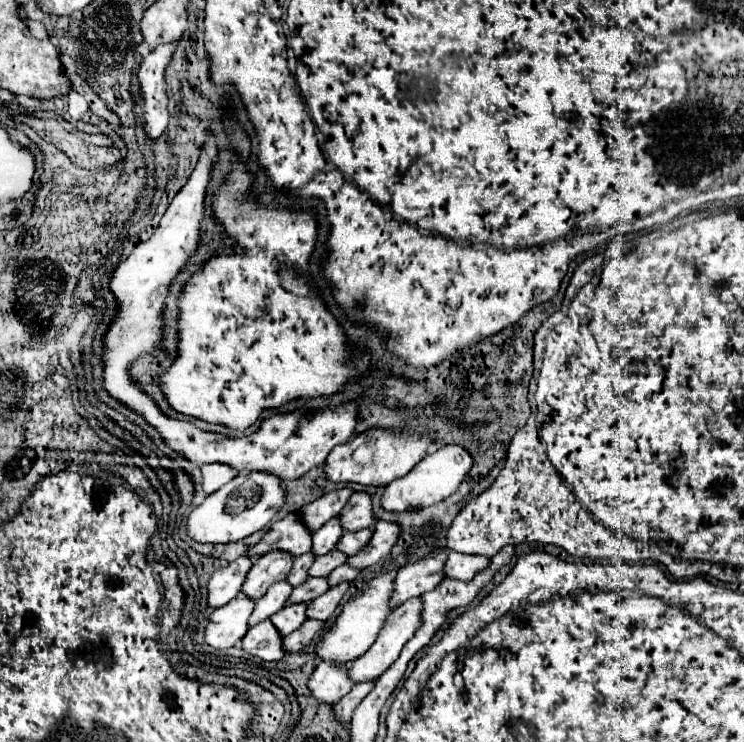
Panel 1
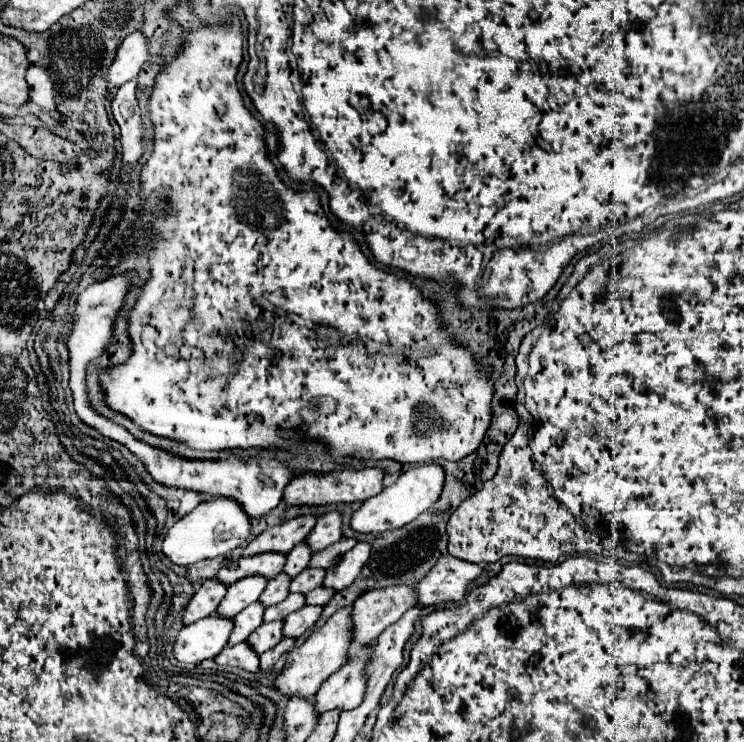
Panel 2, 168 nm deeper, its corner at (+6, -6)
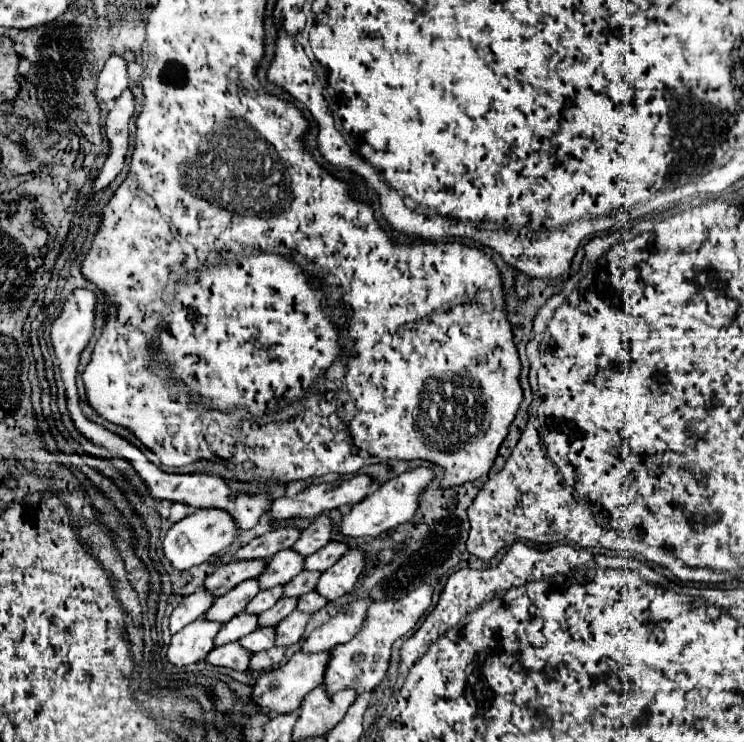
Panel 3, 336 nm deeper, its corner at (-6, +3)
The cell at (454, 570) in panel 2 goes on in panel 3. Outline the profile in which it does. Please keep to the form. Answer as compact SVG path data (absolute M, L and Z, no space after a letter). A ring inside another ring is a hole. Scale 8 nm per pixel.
M422 585L422 587L414 589L412 593L408 593L404 599L372 603L372 607L368 607L368 611L366 611L364 625L354 635L354 639L344 645L336 645L332 649L330 659L326 663L324 681L322 681L326 691L336 693L342 689L354 689L356 695L372 691L386 675L392 643L414 629L418 619L430 607L430 597L432 597L432 589L428 585Z

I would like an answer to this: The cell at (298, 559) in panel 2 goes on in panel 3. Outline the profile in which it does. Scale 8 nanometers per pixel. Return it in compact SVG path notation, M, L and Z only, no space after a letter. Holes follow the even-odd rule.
M280 551L272 559L268 559L264 571L256 577L260 589L270 589L276 585L286 585L294 575L304 569L304 559L296 555L296 551Z

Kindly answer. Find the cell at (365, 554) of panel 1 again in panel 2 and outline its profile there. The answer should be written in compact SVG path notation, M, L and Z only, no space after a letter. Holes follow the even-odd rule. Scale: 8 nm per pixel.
M358 542L350 552L346 552L342 556L342 560L338 564L334 564L332 568L326 570L324 586L334 588L334 590L348 588L360 574L362 566L366 564L366 560L370 556L370 548L372 546L368 542Z

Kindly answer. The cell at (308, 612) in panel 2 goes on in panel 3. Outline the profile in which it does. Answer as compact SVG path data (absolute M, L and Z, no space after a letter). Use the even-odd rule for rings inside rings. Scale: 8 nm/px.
M292 611L288 617L284 617L276 627L276 647L290 647L294 643L300 641L302 633L304 633L304 627L308 623L310 615L304 615L300 611Z

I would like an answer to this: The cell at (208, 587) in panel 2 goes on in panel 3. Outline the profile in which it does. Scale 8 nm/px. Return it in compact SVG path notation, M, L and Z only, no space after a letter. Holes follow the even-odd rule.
M198 589L192 595L184 597L182 603L170 615L170 633L176 633L182 627L186 627L188 623L200 619L208 611L208 607L212 605L212 601L214 601L212 595L208 595L202 589Z

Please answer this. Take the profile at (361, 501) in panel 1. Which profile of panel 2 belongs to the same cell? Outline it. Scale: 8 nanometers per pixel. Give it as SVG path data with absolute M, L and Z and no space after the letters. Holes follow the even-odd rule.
M330 510L324 516L318 518L316 528L310 532L310 536L306 538L306 542L310 544L312 552L324 550L326 546L342 540L342 514L338 510Z

